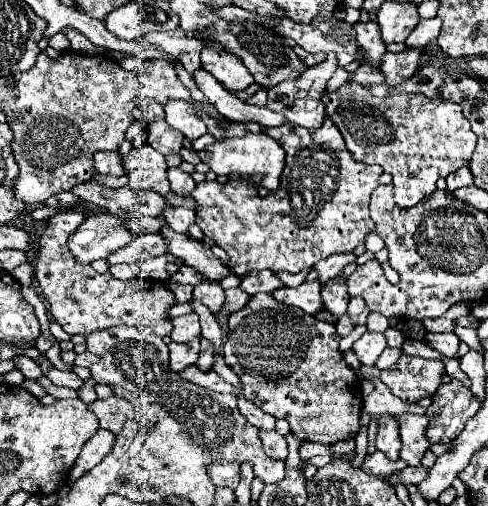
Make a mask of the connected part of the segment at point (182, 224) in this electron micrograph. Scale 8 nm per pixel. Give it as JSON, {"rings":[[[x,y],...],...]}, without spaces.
{"rings":[[[168,207],[162,211],[162,217],[166,219],[168,227],[172,227],[172,231],[176,233],[186,233],[188,227],[196,221],[196,213],[186,207]]]}

